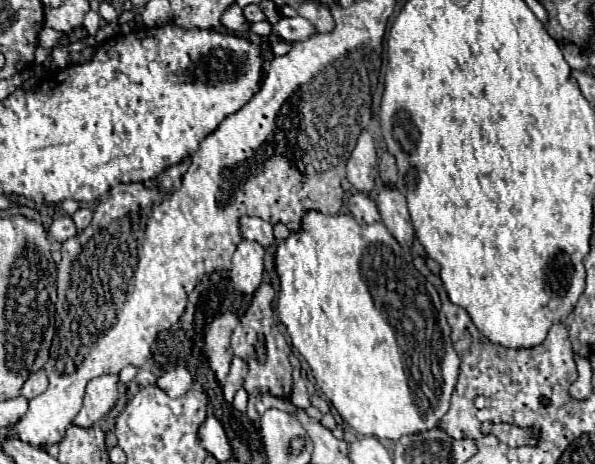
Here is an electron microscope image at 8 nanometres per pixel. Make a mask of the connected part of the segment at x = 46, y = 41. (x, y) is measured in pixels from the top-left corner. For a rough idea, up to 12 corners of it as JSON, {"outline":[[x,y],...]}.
{"outline":[[49,27],[39,32],[38,45],[44,48],[57,46],[63,32]]}

